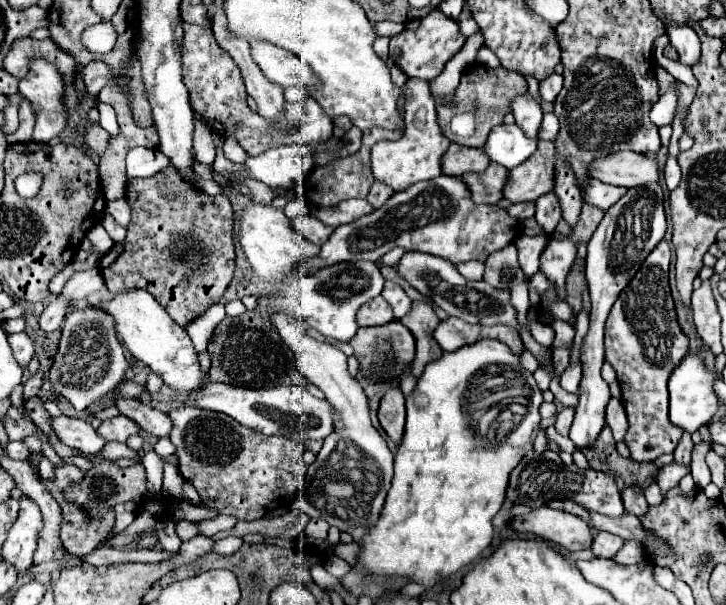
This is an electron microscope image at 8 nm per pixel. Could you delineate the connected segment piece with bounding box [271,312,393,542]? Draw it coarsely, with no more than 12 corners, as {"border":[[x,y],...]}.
{"border":[[287,312],[271,322],[335,410],[291,506],[359,542],[393,454],[347,356]]}

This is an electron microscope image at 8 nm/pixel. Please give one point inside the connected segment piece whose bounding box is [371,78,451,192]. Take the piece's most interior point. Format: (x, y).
(416, 156)

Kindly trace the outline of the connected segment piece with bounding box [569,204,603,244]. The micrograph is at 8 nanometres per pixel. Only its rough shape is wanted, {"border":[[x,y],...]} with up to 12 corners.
{"border":[[583,204],[579,222],[569,238],[575,244],[589,240],[603,212]]}

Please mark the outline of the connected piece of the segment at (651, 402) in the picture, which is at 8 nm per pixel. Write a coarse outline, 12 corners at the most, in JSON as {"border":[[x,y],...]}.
{"border":[[659,242],[605,324],[635,462],[683,434],[667,380],[689,350]]}

